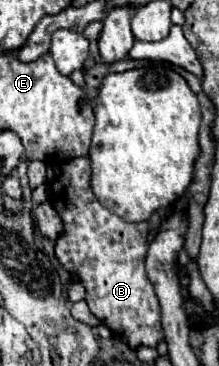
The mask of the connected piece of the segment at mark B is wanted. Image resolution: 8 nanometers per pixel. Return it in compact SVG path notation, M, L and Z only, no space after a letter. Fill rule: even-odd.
M73 158L63 164L61 176L49 186L49 200L59 210L65 224L65 234L57 238L55 254L69 272L77 272L81 276L81 284L87 290L85 302L89 304L89 310L117 338L121 338L131 348L157 346L157 342L163 338L163 330L159 322L159 300L145 276L147 232L143 232L143 226L125 222L115 212L101 206L91 192L89 180L89 160ZM95 244L101 244L97 254Z

